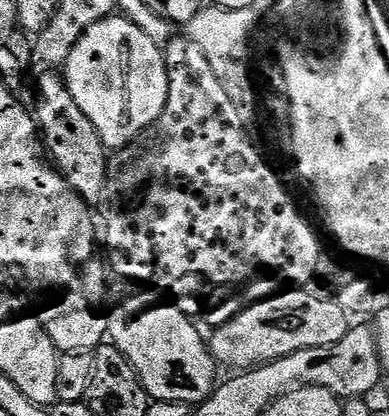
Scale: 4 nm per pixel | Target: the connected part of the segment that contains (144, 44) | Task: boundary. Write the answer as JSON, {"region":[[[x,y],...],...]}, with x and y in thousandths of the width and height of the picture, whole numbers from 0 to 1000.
{"region":[[[290,38],[221,67],[201,106],[190,106],[190,125],[180,125],[175,149],[159,161],[159,185],[201,260],[211,260],[231,298],[252,308],[252,327],[270,351],[301,363],[352,339],[401,284],[416,279],[432,248],[434,166],[414,103],[386,96],[386,87],[375,87],[375,77],[365,77],[365,67],[347,63],[329,43]]]}

